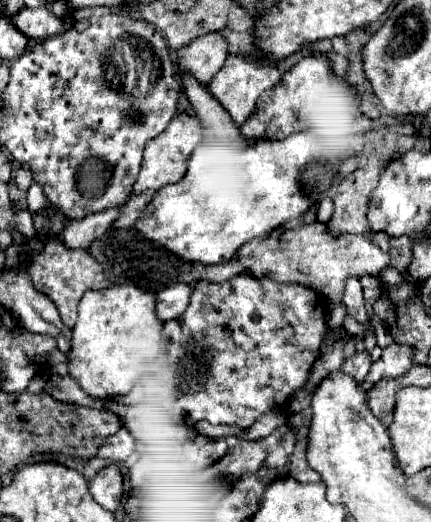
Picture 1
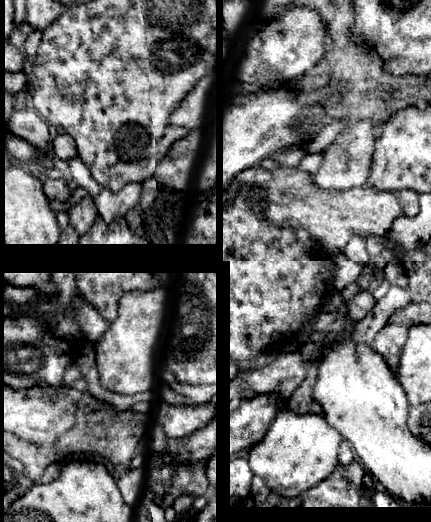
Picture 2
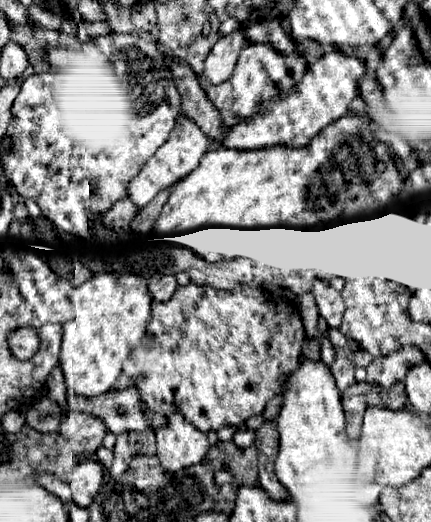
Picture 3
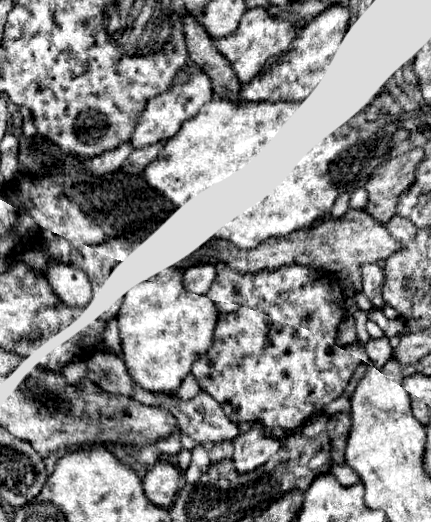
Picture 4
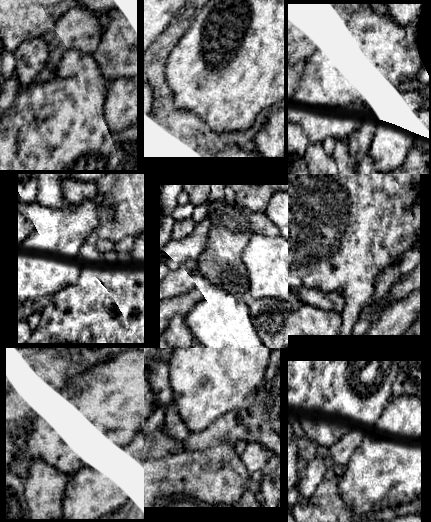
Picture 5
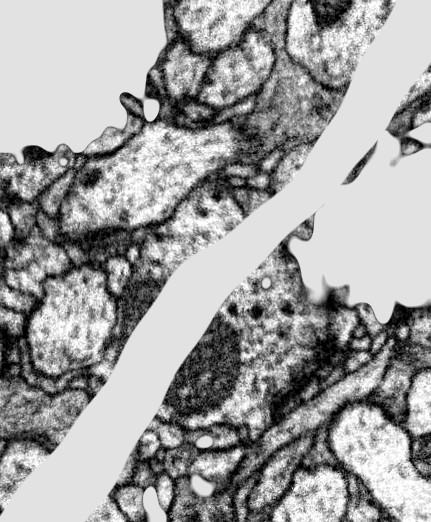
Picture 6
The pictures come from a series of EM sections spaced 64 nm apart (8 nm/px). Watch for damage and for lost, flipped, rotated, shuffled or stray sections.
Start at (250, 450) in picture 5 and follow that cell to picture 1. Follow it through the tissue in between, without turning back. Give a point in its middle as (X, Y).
(118, 448)

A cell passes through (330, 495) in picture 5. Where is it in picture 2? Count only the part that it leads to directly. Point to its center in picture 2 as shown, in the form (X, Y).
(102, 278)

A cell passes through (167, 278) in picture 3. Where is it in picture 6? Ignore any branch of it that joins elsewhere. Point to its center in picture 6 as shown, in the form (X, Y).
(118, 270)

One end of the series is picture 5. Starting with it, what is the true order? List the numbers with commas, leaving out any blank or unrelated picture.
5, 6, 2, 1, 4, 3

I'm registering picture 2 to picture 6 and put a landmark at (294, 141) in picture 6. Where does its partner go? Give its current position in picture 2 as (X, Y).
(340, 131)

